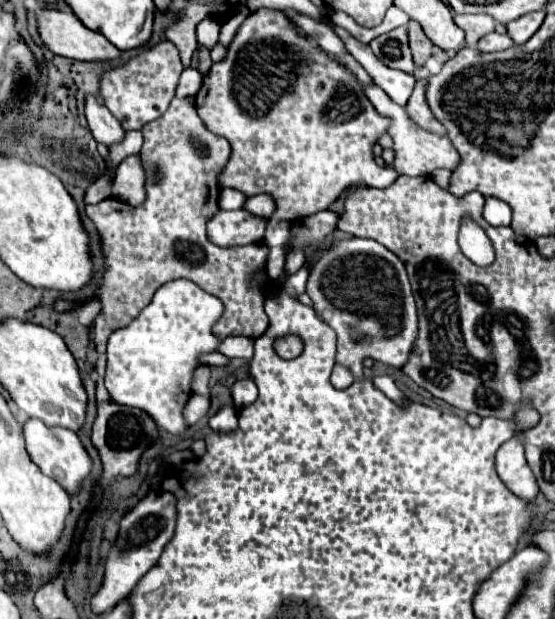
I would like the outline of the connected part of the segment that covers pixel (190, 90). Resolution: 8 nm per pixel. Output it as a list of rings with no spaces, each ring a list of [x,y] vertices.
[[[184,69],[180,77],[180,85],[176,89],[176,97],[186,97],[186,95],[196,95],[202,85],[202,75],[196,69]]]

